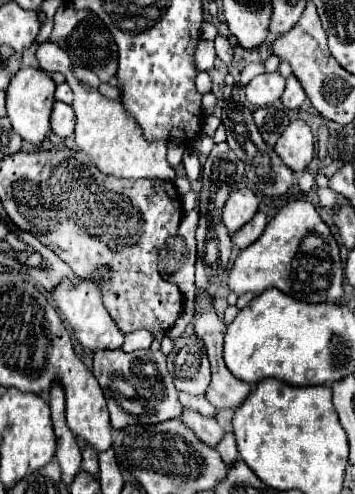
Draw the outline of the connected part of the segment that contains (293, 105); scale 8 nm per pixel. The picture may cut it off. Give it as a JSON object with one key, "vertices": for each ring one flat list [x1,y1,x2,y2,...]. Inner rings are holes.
{"vertices":[[291,75,287,79,287,87,285,87,285,93,281,95,281,103,285,109,299,109,305,101,305,91,303,87,299,85,299,81]]}

